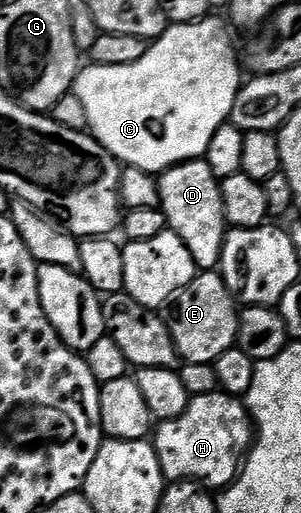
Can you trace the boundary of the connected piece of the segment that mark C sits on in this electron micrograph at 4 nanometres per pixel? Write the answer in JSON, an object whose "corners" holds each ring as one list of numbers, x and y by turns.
{"corners":[[214,17,167,25,166,31,147,45,144,56,140,56,136,64,86,64,79,69,72,93,80,96,80,104,84,104,89,133,119,163,135,166,155,176,161,175,179,162,201,159,208,144,212,144,212,136,216,136,216,128,230,122,232,104,236,104,238,91,244,85,244,70,240,65,239,51,238,54,234,51,231,27]]}

